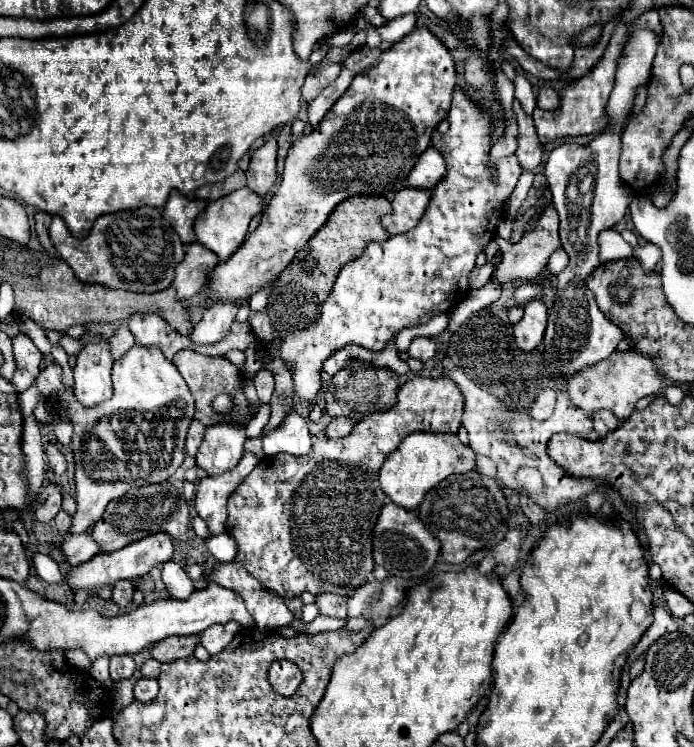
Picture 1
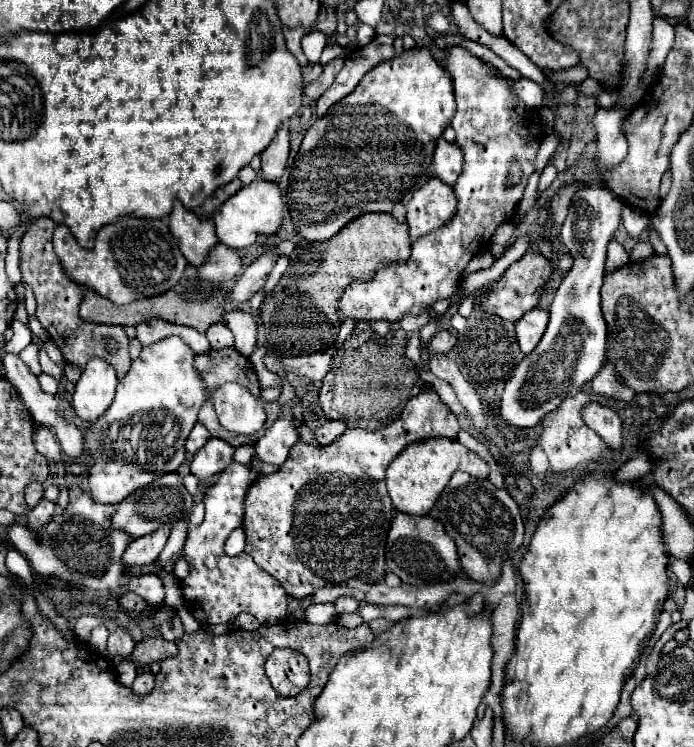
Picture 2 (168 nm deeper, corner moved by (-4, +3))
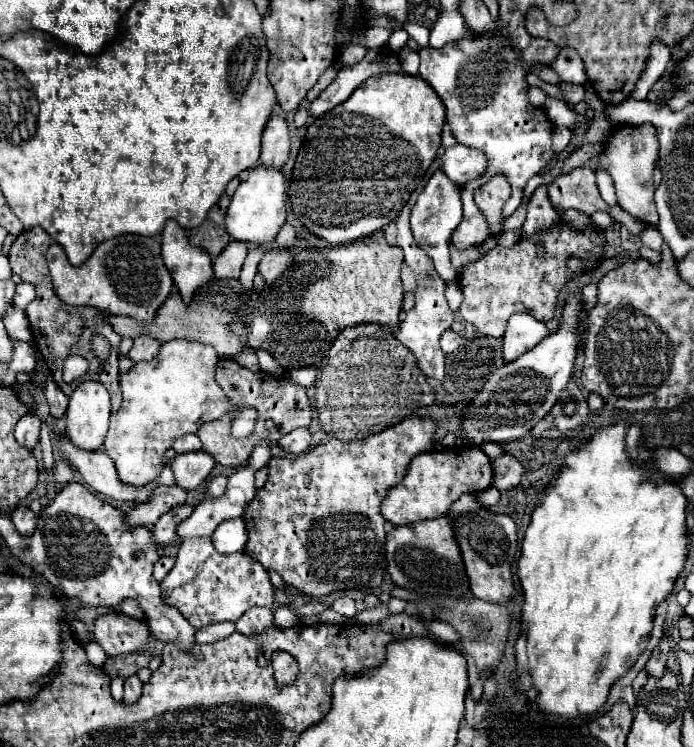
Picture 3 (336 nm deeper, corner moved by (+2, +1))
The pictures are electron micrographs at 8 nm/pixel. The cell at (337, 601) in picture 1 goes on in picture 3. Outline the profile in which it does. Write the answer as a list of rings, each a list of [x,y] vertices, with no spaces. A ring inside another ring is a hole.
[[[340,597],[340,599],[336,599],[336,601],[332,603],[332,609],[334,609],[336,613],[344,615],[344,617],[354,617],[354,615],[358,613],[356,603],[354,603],[354,599],[350,599],[350,597]]]

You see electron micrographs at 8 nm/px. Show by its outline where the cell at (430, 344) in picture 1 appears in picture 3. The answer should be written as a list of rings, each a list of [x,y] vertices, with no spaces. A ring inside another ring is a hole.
[[[446,331],[446,333],[442,335],[442,339],[440,339],[442,351],[444,351],[444,353],[452,353],[452,351],[456,351],[456,349],[458,349],[458,345],[460,345],[460,339],[462,339],[462,335],[460,335],[460,333]]]

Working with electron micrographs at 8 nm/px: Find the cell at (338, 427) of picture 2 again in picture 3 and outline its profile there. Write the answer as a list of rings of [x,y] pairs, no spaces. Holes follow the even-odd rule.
[[[294,429],[290,433],[286,433],[286,437],[282,437],[278,441],[278,445],[292,455],[300,455],[302,451],[306,451],[310,447],[310,431],[308,429]]]

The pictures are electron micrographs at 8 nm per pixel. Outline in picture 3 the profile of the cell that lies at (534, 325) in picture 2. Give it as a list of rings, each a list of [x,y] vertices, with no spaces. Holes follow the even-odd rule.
[[[514,313],[508,321],[504,339],[502,339],[502,357],[504,361],[514,361],[528,349],[536,347],[542,339],[550,335],[548,327],[534,319],[528,313]]]

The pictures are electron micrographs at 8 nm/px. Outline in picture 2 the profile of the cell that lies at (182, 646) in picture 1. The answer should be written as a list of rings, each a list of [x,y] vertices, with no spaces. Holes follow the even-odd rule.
[[[148,637],[140,643],[136,643],[130,657],[136,665],[150,665],[150,663],[174,657],[176,653],[178,653],[176,641],[166,641],[162,637]]]

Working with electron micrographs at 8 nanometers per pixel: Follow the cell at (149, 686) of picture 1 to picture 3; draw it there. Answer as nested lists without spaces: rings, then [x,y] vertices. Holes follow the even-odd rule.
[[[136,675],[128,677],[124,683],[124,703],[132,705],[140,699],[140,695],[142,695],[142,681]]]

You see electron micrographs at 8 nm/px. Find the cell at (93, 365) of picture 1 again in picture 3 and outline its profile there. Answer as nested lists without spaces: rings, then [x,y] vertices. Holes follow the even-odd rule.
[[[84,381],[70,397],[66,437],[84,451],[98,451],[104,443],[110,417],[110,395],[98,381]]]

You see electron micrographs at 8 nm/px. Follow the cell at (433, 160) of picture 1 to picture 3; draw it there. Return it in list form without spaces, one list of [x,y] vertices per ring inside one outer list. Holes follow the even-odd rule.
[[[454,145],[442,155],[442,171],[456,185],[464,185],[472,179],[478,179],[486,171],[486,163],[488,157],[482,151],[470,149],[466,145]]]

